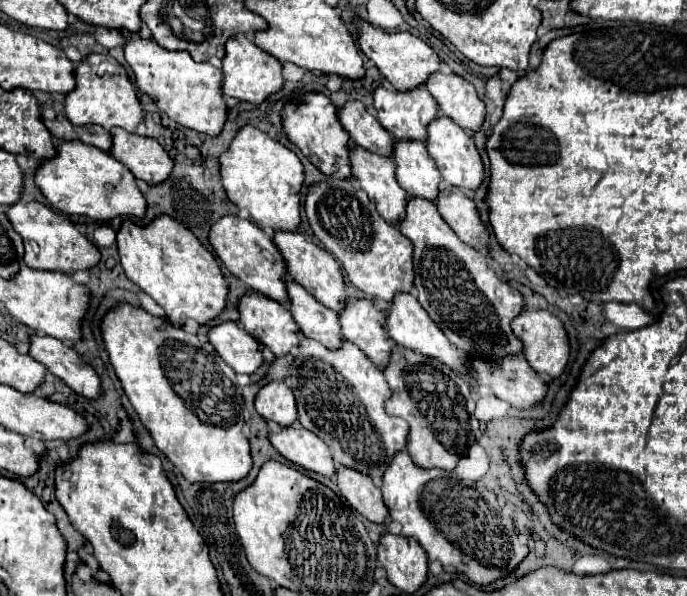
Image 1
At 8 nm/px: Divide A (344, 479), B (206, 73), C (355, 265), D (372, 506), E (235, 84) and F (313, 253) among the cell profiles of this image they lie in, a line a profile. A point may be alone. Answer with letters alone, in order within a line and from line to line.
A D
B
C
E
F

